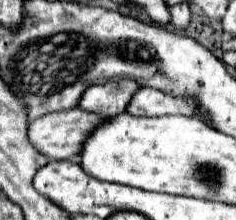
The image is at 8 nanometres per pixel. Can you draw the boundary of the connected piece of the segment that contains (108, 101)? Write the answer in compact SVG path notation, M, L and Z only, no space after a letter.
M109 81L105 85L91 85L83 93L79 107L89 113L111 117L125 111L125 101L129 101L129 93L133 93L133 89L139 89L135 81Z

